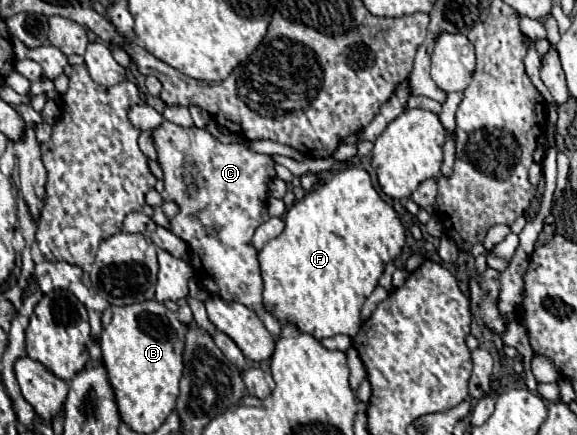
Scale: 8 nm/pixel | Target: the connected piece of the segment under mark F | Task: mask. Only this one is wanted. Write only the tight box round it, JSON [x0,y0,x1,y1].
[259,167,405,339]

